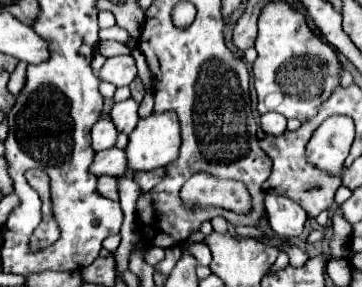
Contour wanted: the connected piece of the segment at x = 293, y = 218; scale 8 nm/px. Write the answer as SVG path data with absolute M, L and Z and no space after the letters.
M278 194L266 196L266 212L268 212L268 222L274 234L280 238L300 236L304 222L308 218L300 204L296 204L294 200L286 196L278 196Z

